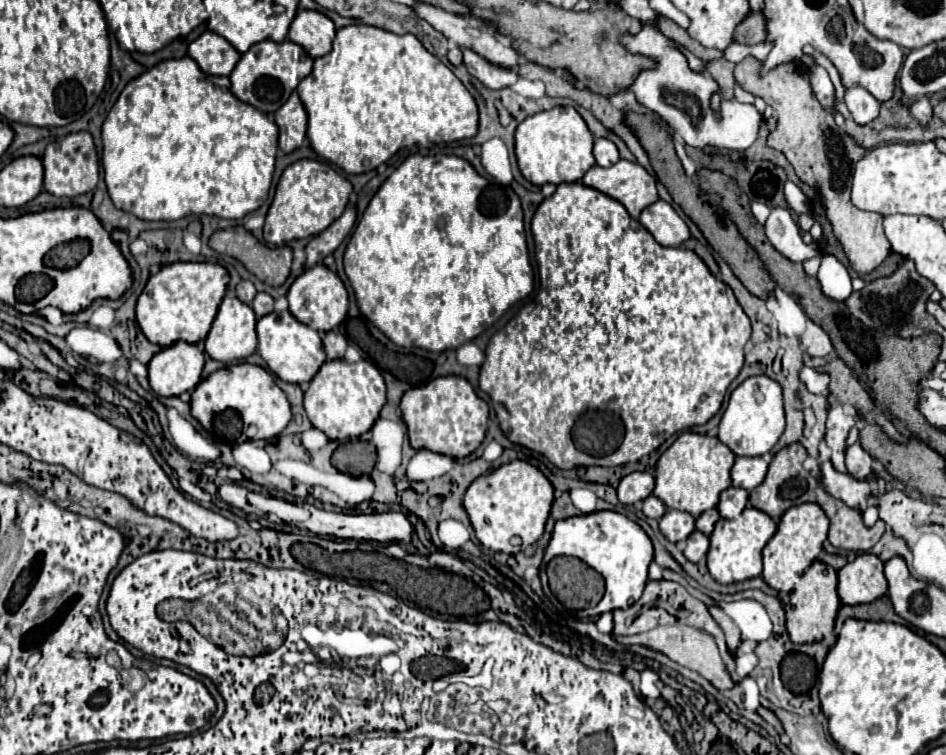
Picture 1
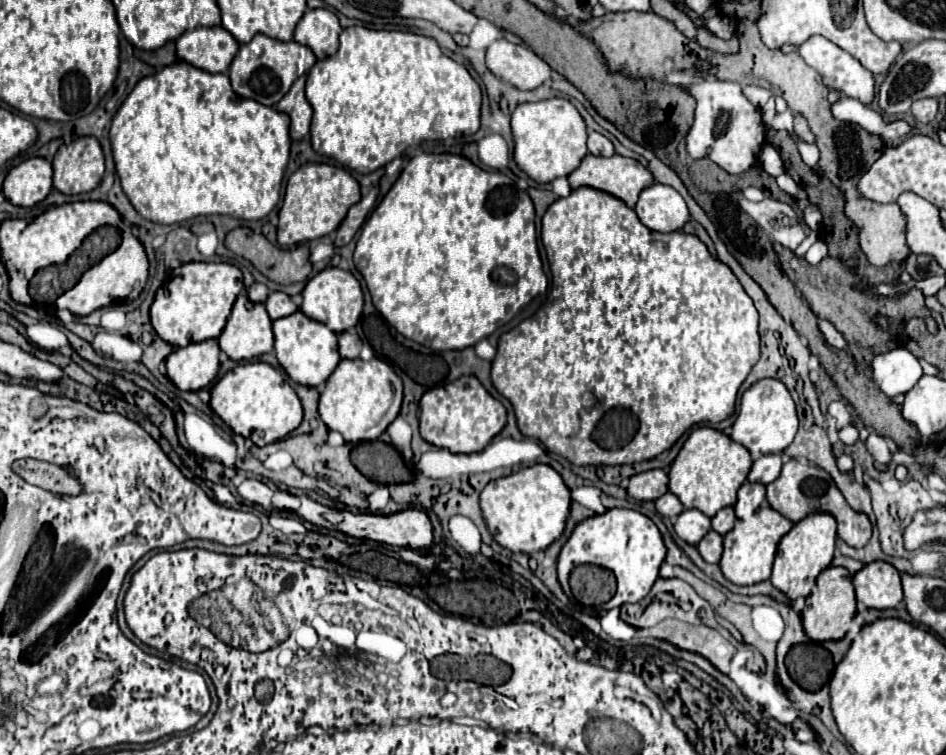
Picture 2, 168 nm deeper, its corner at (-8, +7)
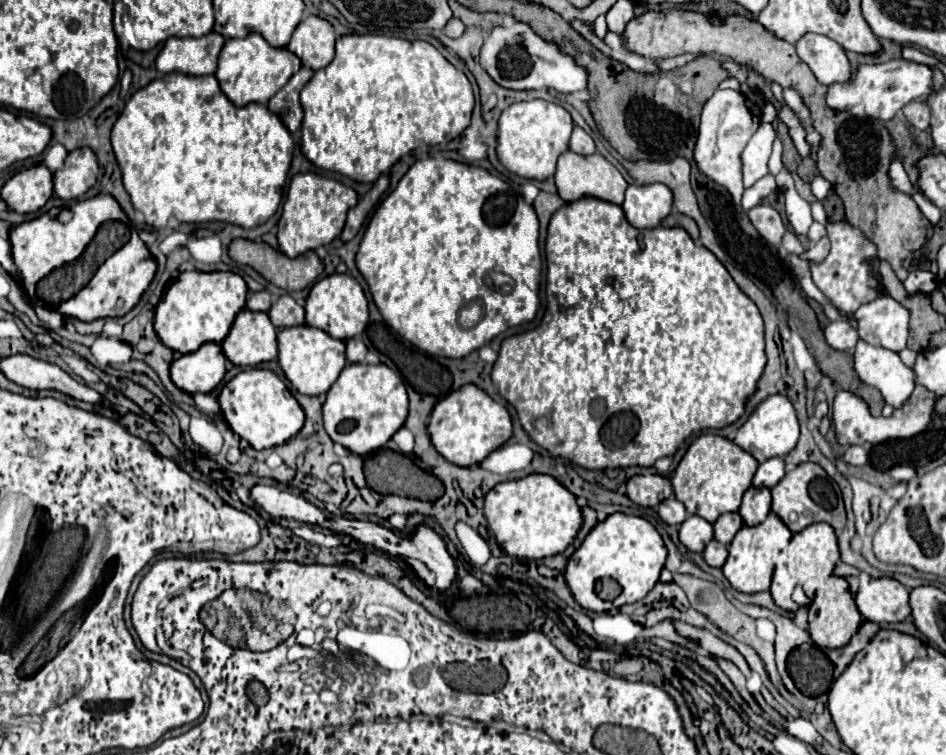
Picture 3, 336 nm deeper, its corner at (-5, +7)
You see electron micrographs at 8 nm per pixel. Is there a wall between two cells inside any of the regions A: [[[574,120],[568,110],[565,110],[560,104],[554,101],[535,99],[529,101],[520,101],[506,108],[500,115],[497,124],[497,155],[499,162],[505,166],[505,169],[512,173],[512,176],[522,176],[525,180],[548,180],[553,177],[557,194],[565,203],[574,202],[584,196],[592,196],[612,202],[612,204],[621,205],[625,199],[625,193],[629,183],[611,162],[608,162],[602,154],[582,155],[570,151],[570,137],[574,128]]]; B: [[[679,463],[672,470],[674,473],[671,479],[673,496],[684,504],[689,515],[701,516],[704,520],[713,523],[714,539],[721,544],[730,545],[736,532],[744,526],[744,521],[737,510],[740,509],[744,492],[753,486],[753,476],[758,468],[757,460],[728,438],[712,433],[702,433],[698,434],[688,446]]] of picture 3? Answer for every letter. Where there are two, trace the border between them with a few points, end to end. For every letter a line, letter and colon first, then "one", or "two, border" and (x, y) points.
A: two, border (569, 151), (565, 151), (557, 159), (553, 177)
B: two, border (736, 511), (722, 513), (712, 522)

